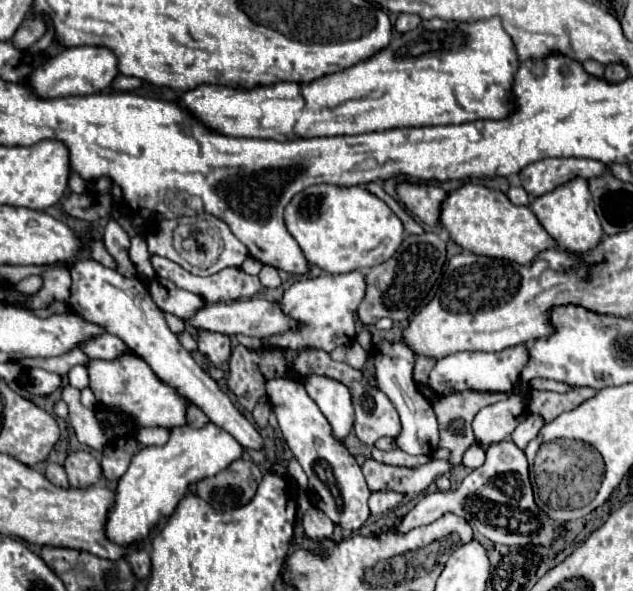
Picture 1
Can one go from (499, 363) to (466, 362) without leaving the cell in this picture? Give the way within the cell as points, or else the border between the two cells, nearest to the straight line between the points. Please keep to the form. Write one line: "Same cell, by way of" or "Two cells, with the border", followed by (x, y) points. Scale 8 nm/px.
Same cell, by way of (486, 372)

